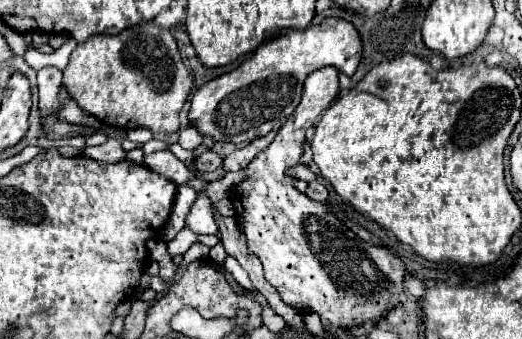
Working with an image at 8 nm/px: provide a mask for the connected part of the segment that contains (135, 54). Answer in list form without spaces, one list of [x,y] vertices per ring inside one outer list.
[[[155,21],[139,23],[121,31],[119,35],[95,35],[85,43],[79,43],[63,71],[63,87],[83,111],[91,113],[107,127],[117,127],[121,131],[147,127],[153,133],[179,133],[179,143],[187,151],[195,151],[203,141],[203,137],[193,127],[181,127],[179,111],[191,93],[193,77],[181,61],[179,47],[171,31],[155,25]]]

